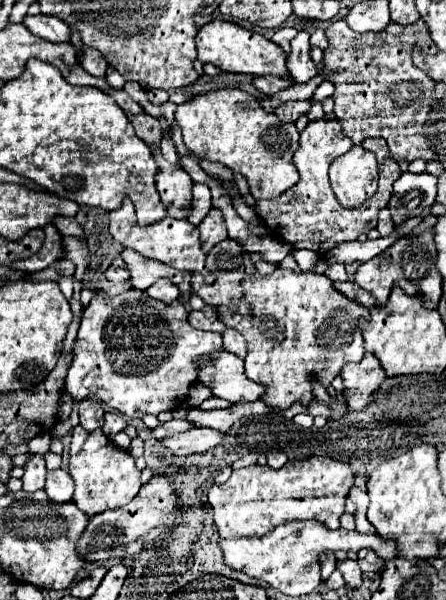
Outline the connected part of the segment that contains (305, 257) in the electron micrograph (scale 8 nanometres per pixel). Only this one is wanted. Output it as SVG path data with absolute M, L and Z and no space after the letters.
M293 249L293 257L303 271L313 271L313 267L319 259L319 255L315 251L309 251L309 249Z

